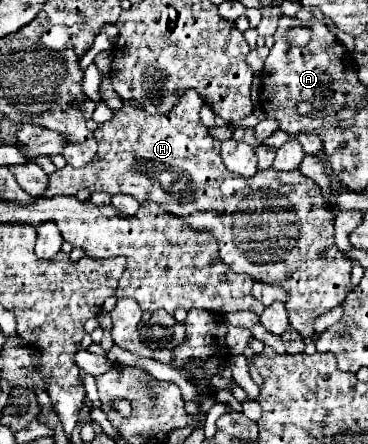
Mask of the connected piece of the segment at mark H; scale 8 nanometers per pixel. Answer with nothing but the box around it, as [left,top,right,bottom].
[45,90,351,338]

